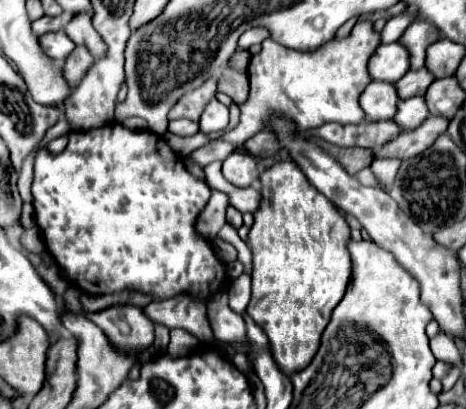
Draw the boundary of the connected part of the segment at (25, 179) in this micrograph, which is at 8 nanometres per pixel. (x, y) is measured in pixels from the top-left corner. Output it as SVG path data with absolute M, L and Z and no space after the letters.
M33 150L27 158L25 158L25 164L23 164L23 170L19 174L19 180L17 180L17 188L19 188L19 194L23 198L23 202L31 202L33 196L31 196L31 182L33 182L33 158L35 158L37 150Z

